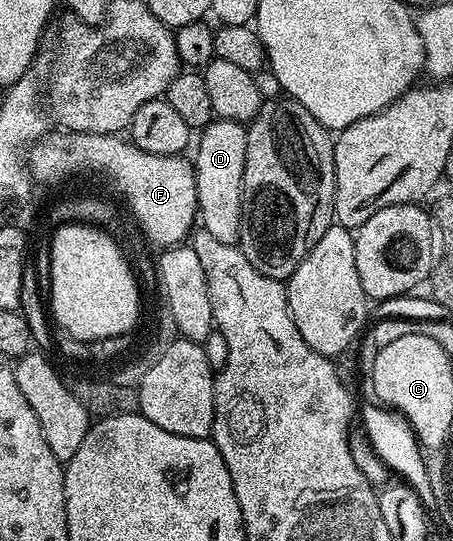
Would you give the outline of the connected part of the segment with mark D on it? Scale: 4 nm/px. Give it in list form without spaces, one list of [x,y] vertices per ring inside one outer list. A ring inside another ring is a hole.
[[[212,120],[194,143],[195,183],[197,184],[198,225],[221,244],[236,245],[241,232],[241,196],[245,180],[247,126],[242,122]],[[199,142],[199,143],[198,143]]]

